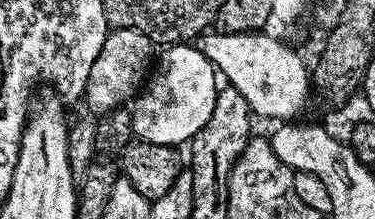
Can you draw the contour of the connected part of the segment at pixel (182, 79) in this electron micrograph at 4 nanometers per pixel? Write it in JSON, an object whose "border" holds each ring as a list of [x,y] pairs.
{"border":[[[189,42],[167,46],[163,51],[166,52],[162,60],[160,55],[148,82],[133,100],[134,134],[144,142],[170,147],[180,143],[186,145],[196,133],[200,133],[200,129],[204,129],[204,125],[208,125],[212,105],[216,105],[220,90],[220,79],[208,57],[204,57],[202,50]]]}

